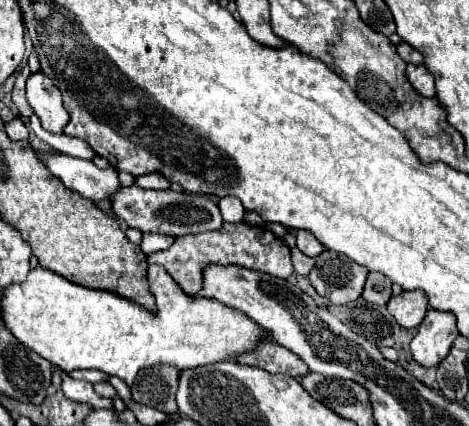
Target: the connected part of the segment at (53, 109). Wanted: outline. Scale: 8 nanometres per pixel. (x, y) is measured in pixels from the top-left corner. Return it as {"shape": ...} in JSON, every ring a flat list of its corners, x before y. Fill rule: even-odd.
{"shape":[[44,73,30,75,26,83,26,97,34,113,38,115,42,127,48,133,64,133,64,127,68,125,68,113,62,105,60,91,52,87,52,81]]}

